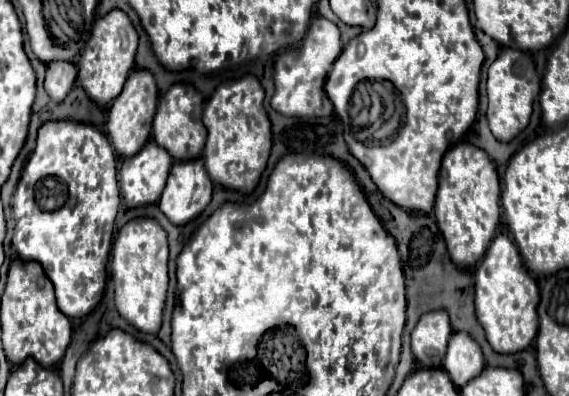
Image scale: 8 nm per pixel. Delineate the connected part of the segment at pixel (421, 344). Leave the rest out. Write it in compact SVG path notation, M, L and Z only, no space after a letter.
M444 310L424 314L412 332L412 354L418 368L442 368L450 336L452 328Z

